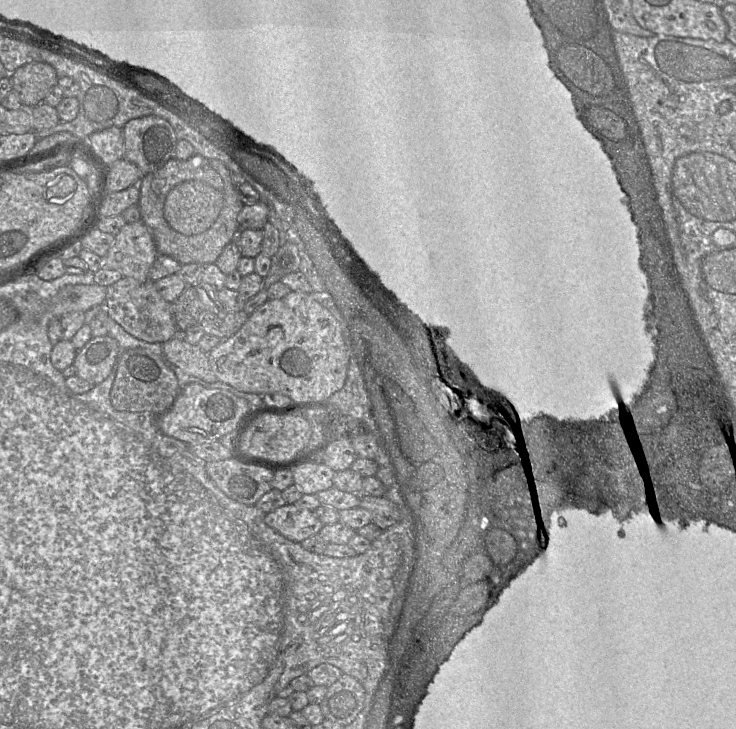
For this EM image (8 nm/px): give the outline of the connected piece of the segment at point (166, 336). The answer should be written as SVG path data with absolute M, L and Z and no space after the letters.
M123 276L107 286L104 309L128 334L149 343L164 343L174 337L177 326L173 315L173 303L166 301L151 280L139 282Z

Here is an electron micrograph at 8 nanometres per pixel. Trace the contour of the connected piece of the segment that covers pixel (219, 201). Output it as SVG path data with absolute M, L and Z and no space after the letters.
M189 180L176 185L164 203L164 218L176 232L190 236L209 229L223 206L223 192Z

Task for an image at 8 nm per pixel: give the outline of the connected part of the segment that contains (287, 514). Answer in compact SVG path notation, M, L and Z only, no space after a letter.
M286 504L265 515L265 523L285 538L301 543L318 534L324 524L314 511Z

